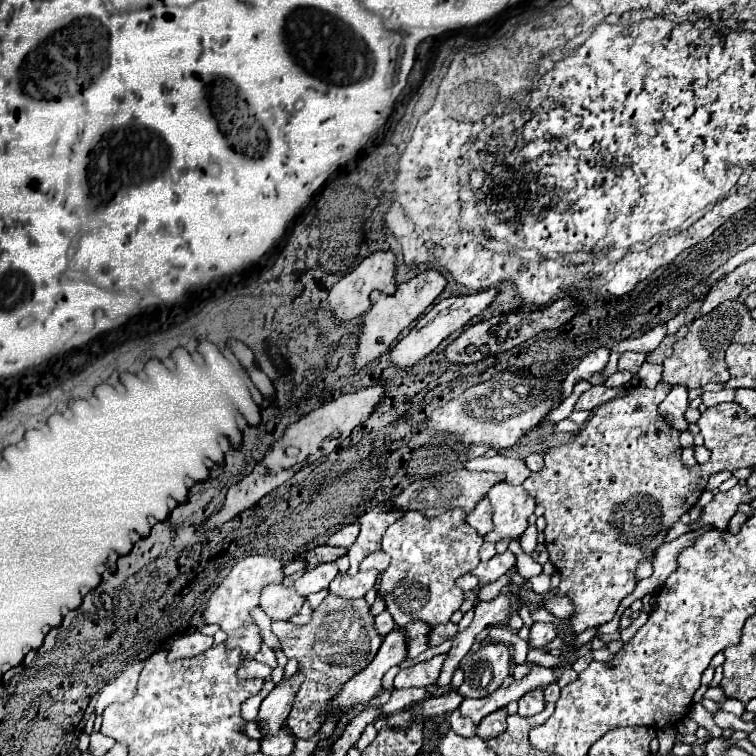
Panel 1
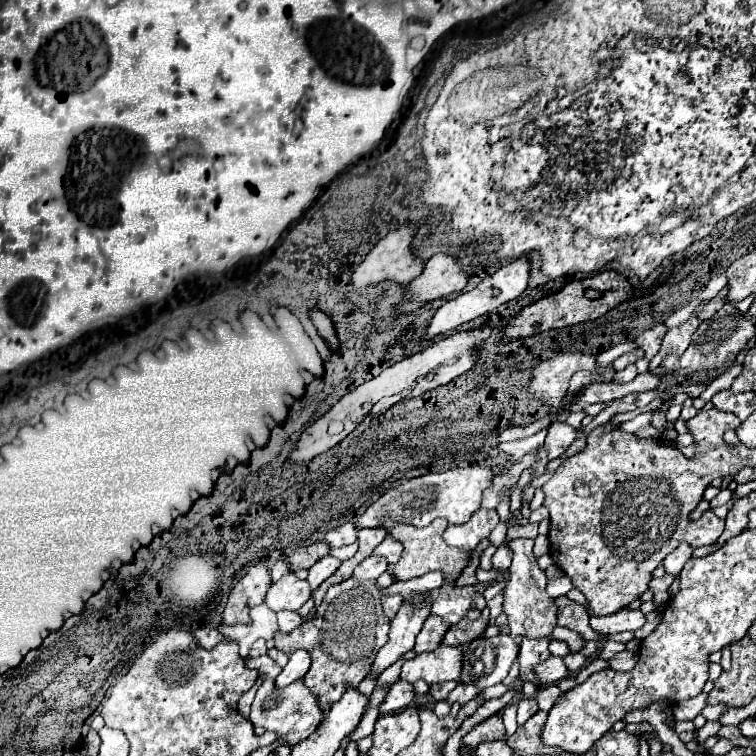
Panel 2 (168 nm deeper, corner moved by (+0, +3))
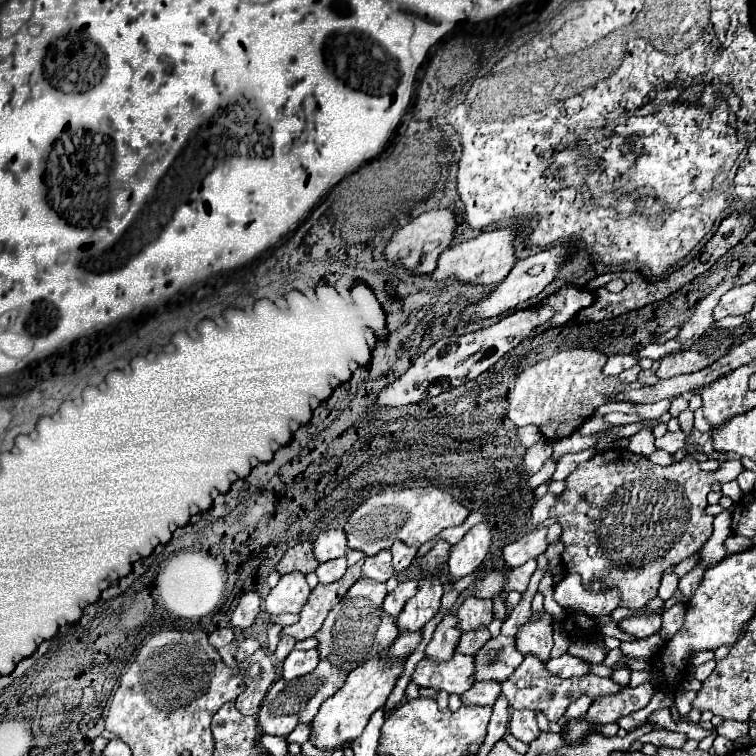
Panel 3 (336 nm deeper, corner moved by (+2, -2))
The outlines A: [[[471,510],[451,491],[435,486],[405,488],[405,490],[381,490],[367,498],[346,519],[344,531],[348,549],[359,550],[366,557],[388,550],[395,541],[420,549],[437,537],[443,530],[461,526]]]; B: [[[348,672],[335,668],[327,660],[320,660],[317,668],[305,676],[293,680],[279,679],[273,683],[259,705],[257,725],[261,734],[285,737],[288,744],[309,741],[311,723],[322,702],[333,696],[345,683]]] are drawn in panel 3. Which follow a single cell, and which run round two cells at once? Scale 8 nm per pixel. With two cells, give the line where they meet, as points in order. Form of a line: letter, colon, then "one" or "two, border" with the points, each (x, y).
A: one
B: two, border (310, 724), (301, 721), (285, 737)

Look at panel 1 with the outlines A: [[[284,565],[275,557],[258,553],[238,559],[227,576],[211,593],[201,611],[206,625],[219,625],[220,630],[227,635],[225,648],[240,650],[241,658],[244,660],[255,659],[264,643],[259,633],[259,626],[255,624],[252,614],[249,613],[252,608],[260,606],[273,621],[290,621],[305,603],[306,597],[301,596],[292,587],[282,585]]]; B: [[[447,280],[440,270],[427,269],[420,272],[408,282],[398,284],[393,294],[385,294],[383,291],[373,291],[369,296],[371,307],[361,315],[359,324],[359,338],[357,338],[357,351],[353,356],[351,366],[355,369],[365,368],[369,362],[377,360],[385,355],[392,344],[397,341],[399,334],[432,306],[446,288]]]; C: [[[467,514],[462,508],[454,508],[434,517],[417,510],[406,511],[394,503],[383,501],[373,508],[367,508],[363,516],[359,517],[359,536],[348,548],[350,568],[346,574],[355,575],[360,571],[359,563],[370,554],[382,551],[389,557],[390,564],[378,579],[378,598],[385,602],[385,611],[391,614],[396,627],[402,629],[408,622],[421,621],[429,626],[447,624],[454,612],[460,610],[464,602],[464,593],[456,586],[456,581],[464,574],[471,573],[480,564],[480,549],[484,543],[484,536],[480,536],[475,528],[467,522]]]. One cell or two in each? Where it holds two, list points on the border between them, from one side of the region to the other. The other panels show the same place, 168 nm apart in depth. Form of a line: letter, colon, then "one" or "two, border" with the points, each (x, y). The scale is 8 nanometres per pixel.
A: two, border (281, 584), (268, 584), (260, 593), (258, 605)
B: one
C: two, border (406, 511), (384, 532), (381, 538), (382, 550)

